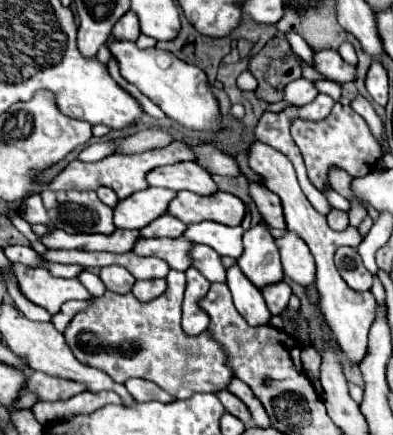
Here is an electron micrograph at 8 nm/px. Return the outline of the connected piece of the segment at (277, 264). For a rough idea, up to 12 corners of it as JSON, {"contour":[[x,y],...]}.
{"contour":[[265,223],[243,235],[239,269],[259,291],[283,281]]}

